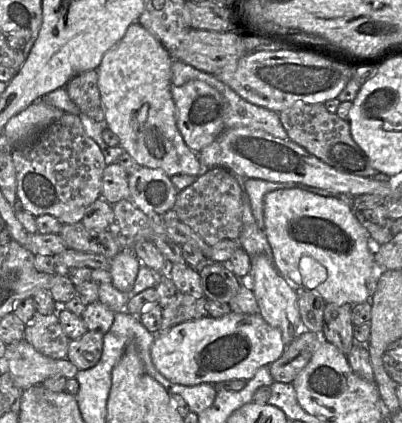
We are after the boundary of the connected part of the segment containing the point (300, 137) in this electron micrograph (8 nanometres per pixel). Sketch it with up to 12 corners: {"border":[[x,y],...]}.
{"border":[[324,104],[278,113],[288,139],[338,171],[379,172]]}

